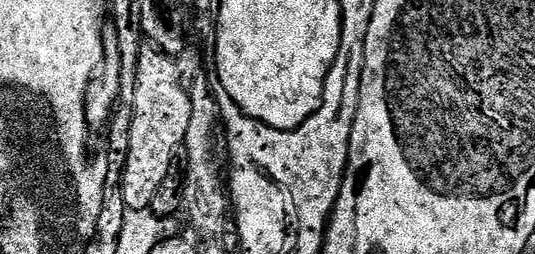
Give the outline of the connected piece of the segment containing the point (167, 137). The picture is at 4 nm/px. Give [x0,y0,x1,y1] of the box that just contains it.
[121,43,191,212]

